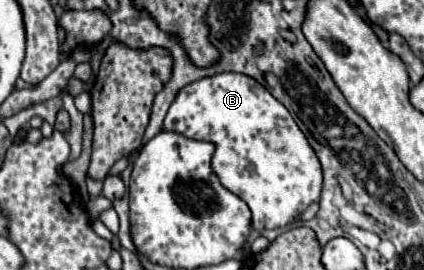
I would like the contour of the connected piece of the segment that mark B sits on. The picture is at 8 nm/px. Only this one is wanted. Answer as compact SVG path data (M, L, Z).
M219 72L201 80L195 80L181 88L163 120L165 132L177 132L191 140L203 140L215 144L211 168L229 192L237 194L251 210L251 230L285 228L301 220L301 212L311 202L319 202L323 172L305 134L295 124L289 110L271 96L271 92L257 80L237 72Z

